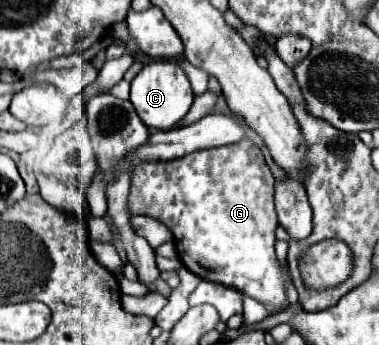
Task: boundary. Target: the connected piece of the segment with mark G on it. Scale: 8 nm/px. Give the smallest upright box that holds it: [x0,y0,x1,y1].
[128,141,288,309]

